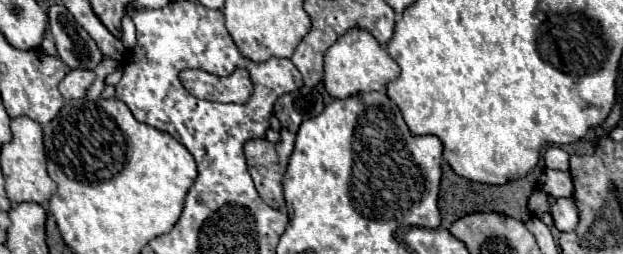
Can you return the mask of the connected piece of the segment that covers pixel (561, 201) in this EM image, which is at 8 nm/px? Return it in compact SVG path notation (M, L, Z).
M557 198L551 206L551 216L555 220L557 230L571 232L579 222L579 208L575 206L573 198Z

